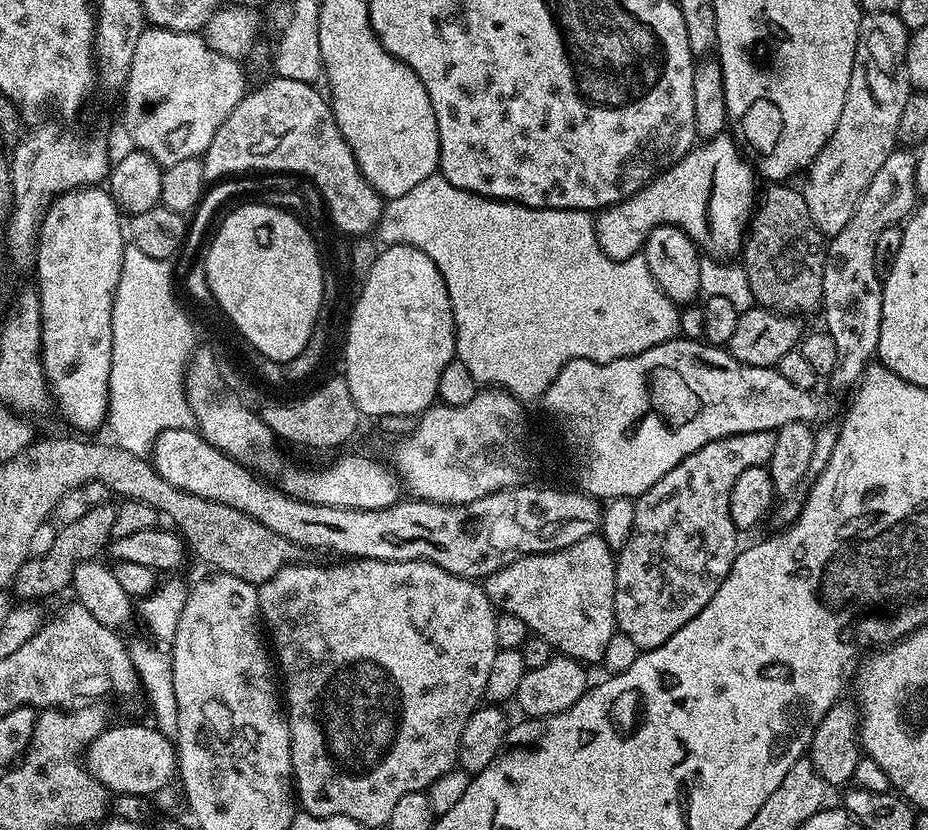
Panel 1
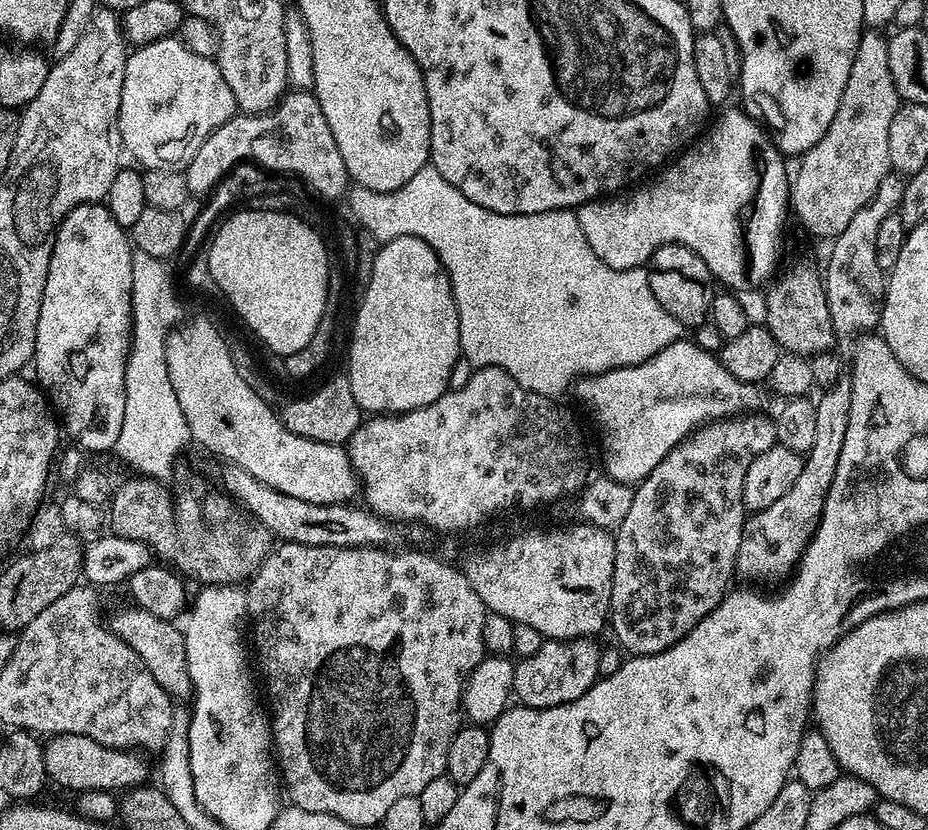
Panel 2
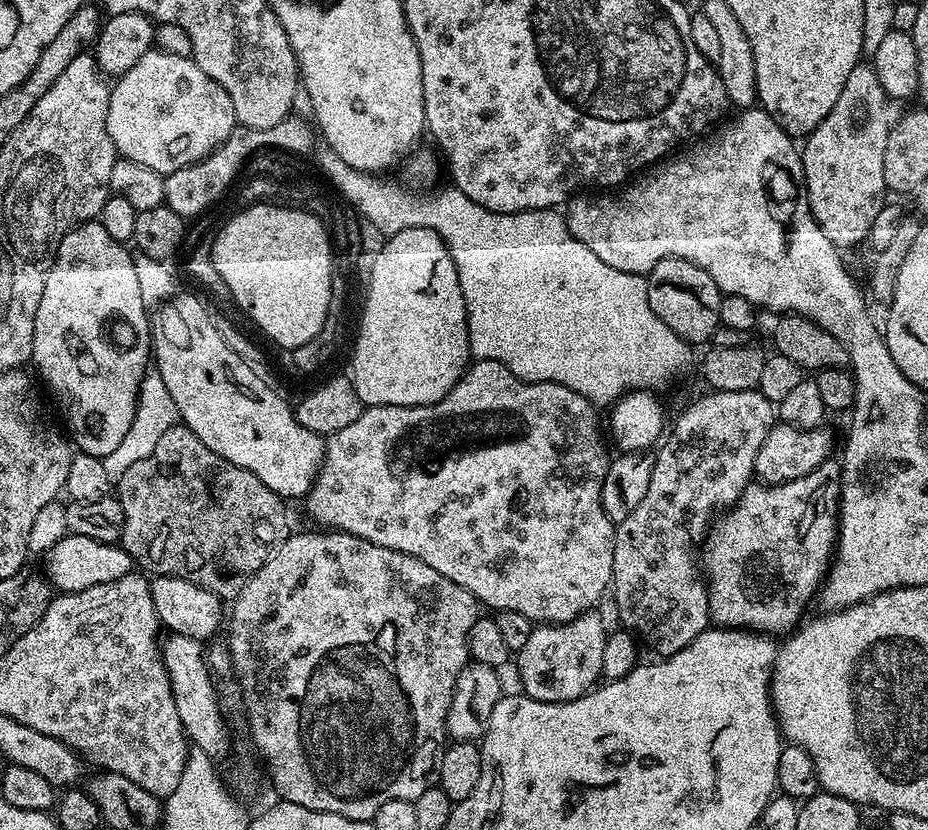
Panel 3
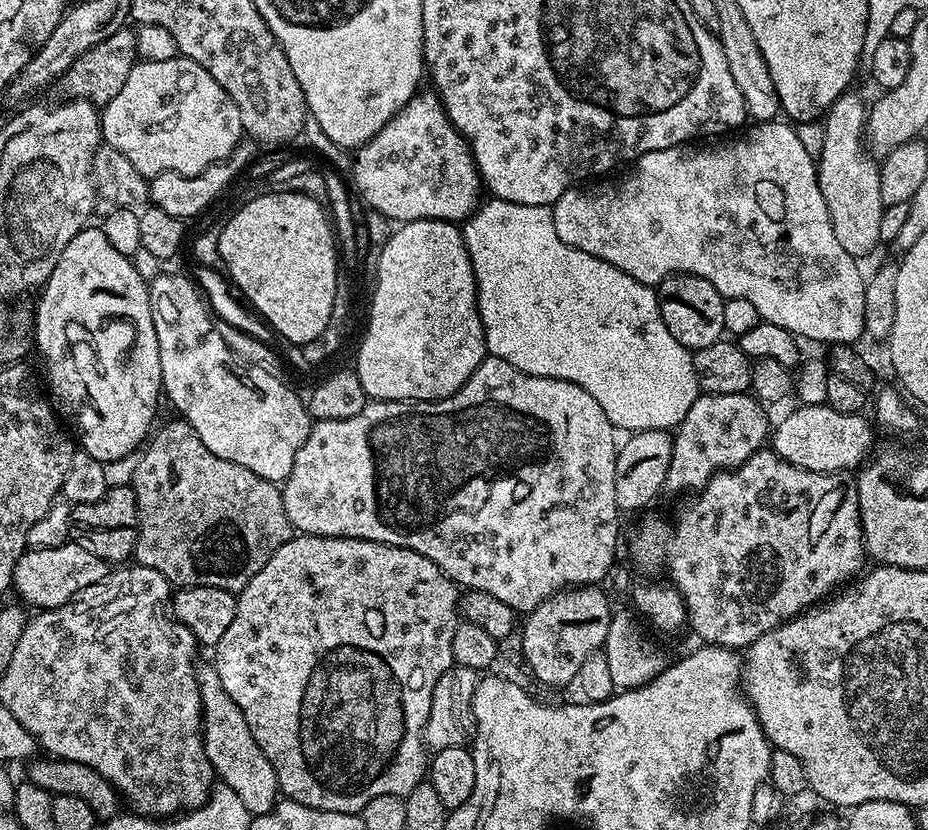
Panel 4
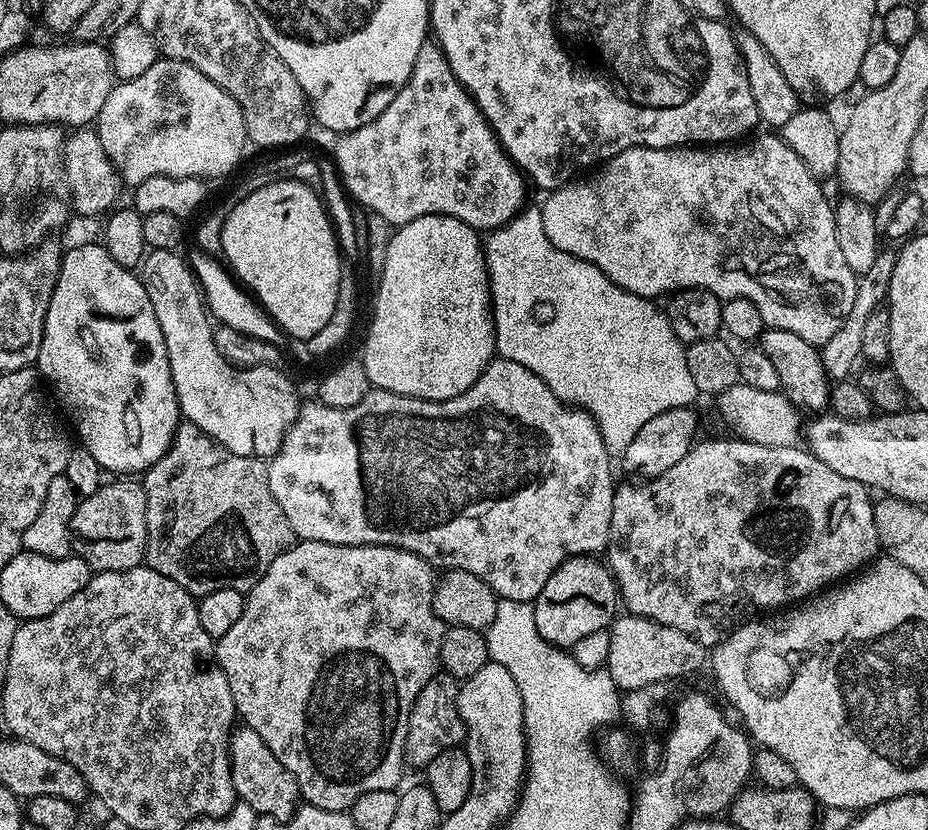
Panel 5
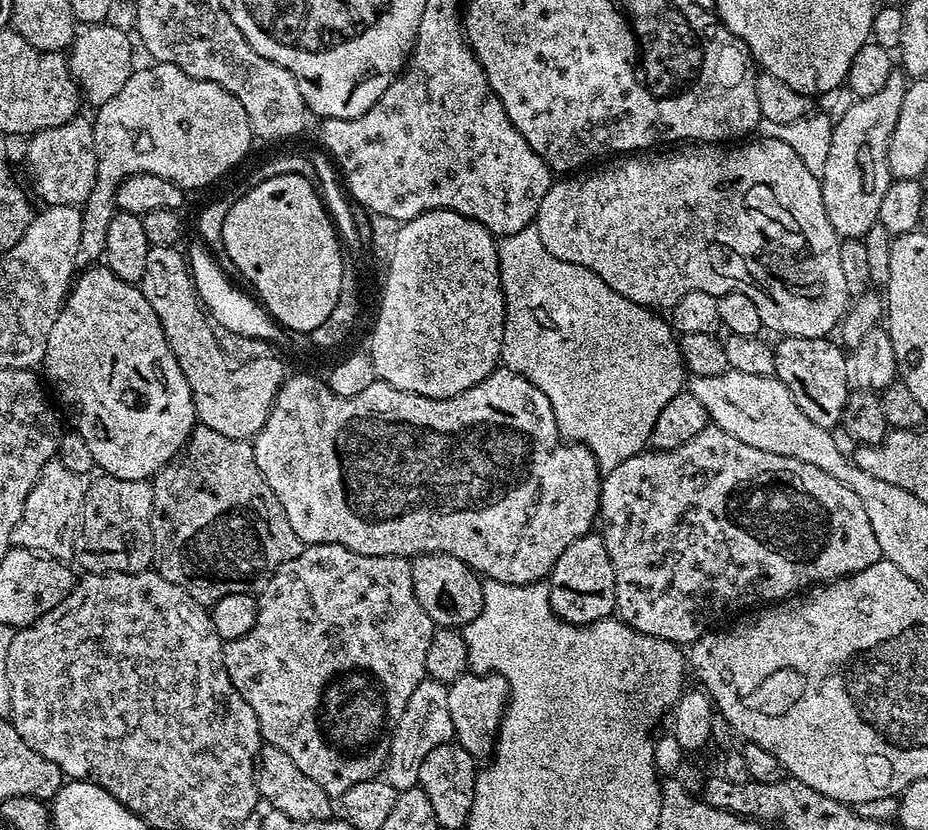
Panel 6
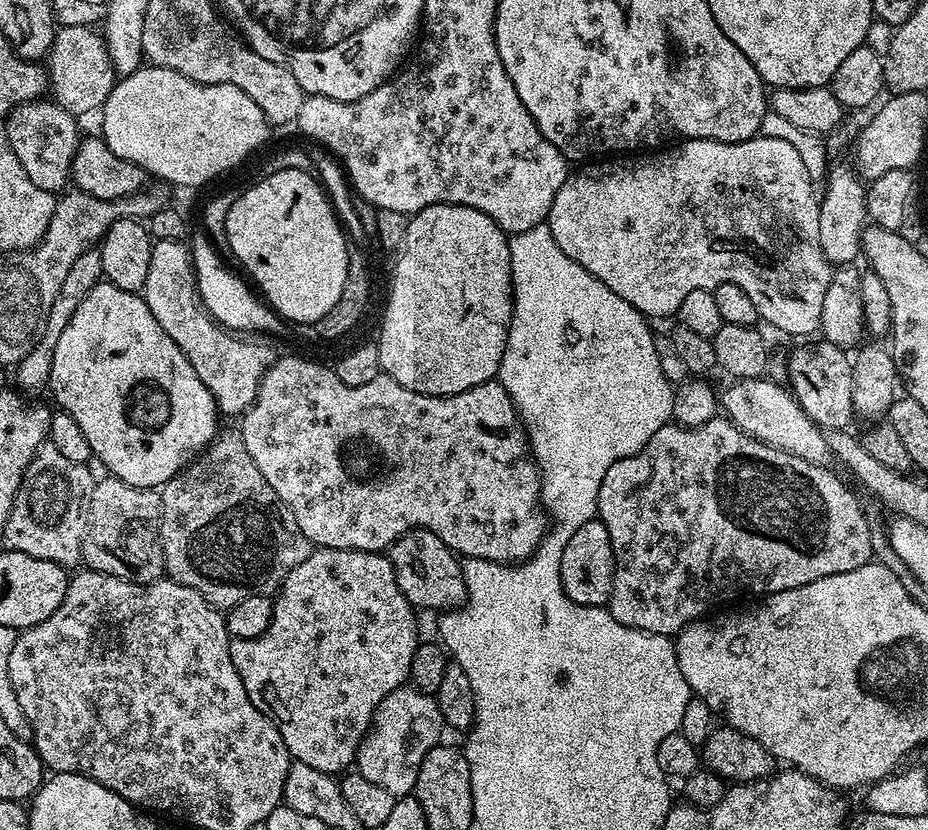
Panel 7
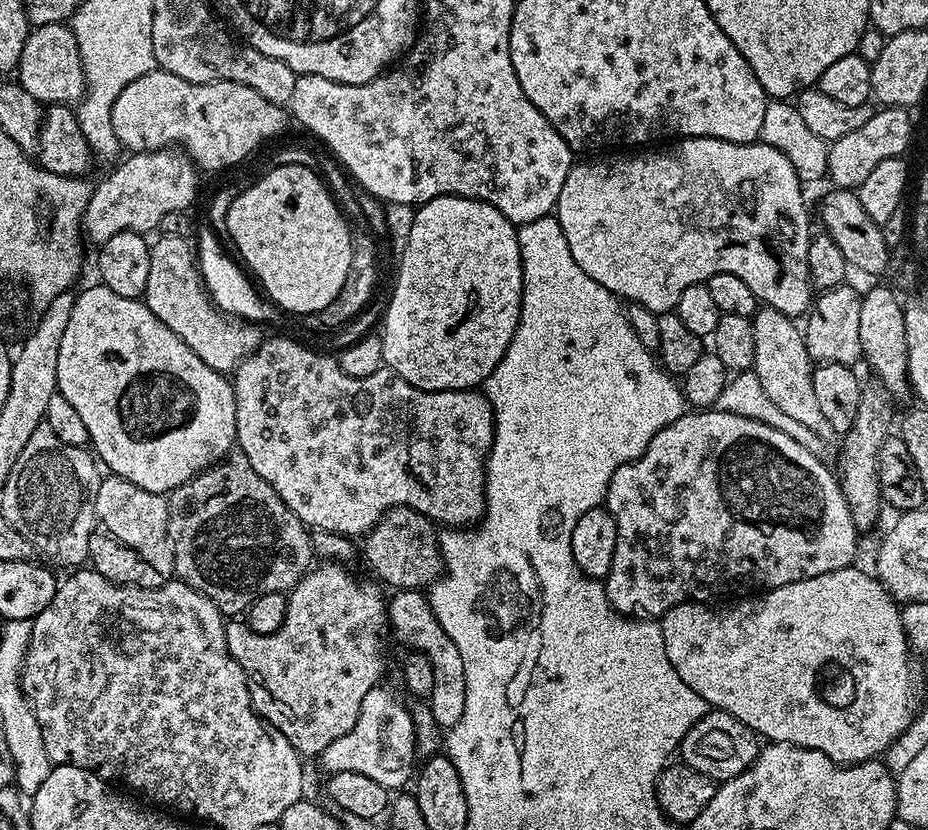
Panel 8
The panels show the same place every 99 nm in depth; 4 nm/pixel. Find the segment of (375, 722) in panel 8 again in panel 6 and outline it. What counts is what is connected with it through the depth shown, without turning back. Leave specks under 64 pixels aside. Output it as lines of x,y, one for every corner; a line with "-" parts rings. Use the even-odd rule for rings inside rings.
424,679
418,686
414,686
414,694
410,694
410,702
406,702
406,710
402,710
402,718
398,718
398,726
392,735
392,750
388,753
386,765
386,779
390,786
394,786
397,792
414,788
419,785
418,766
422,766
422,758
434,750
434,746
447,744
454,737
454,722
450,722
450,698
448,697
448,685
437,680

